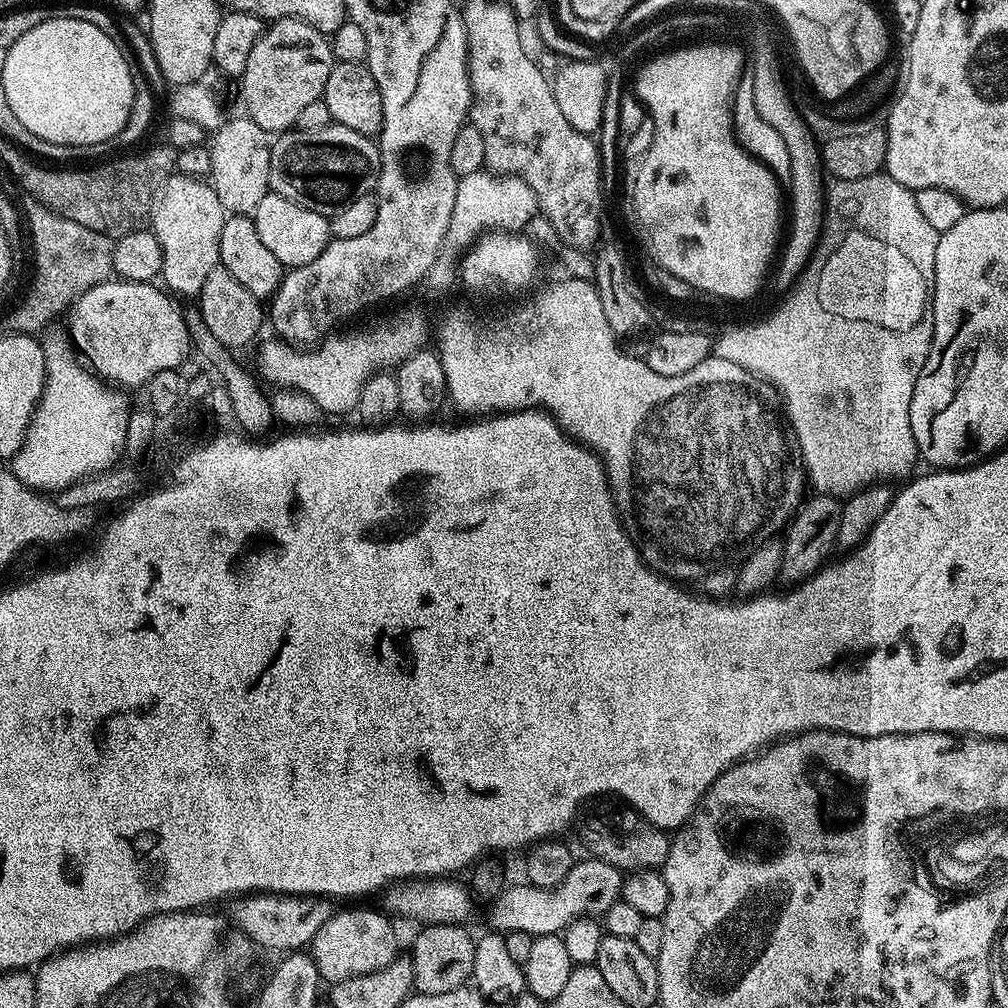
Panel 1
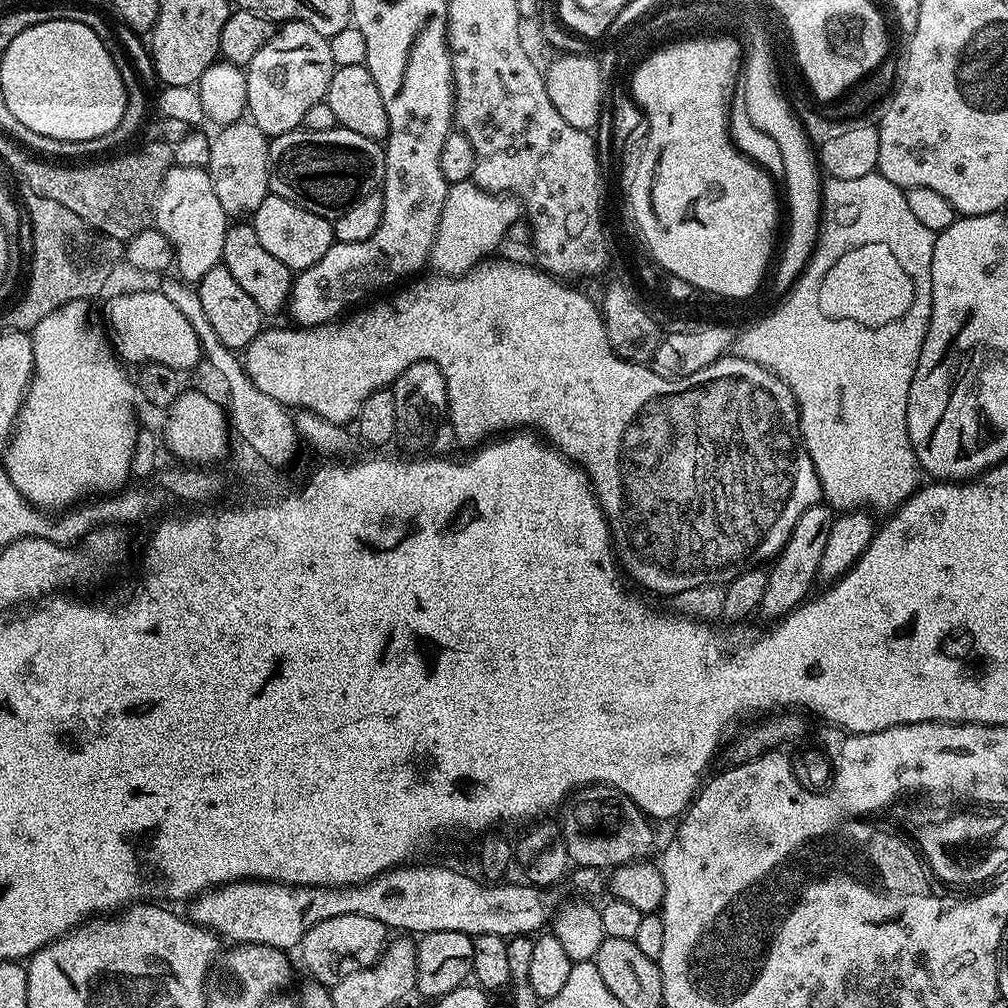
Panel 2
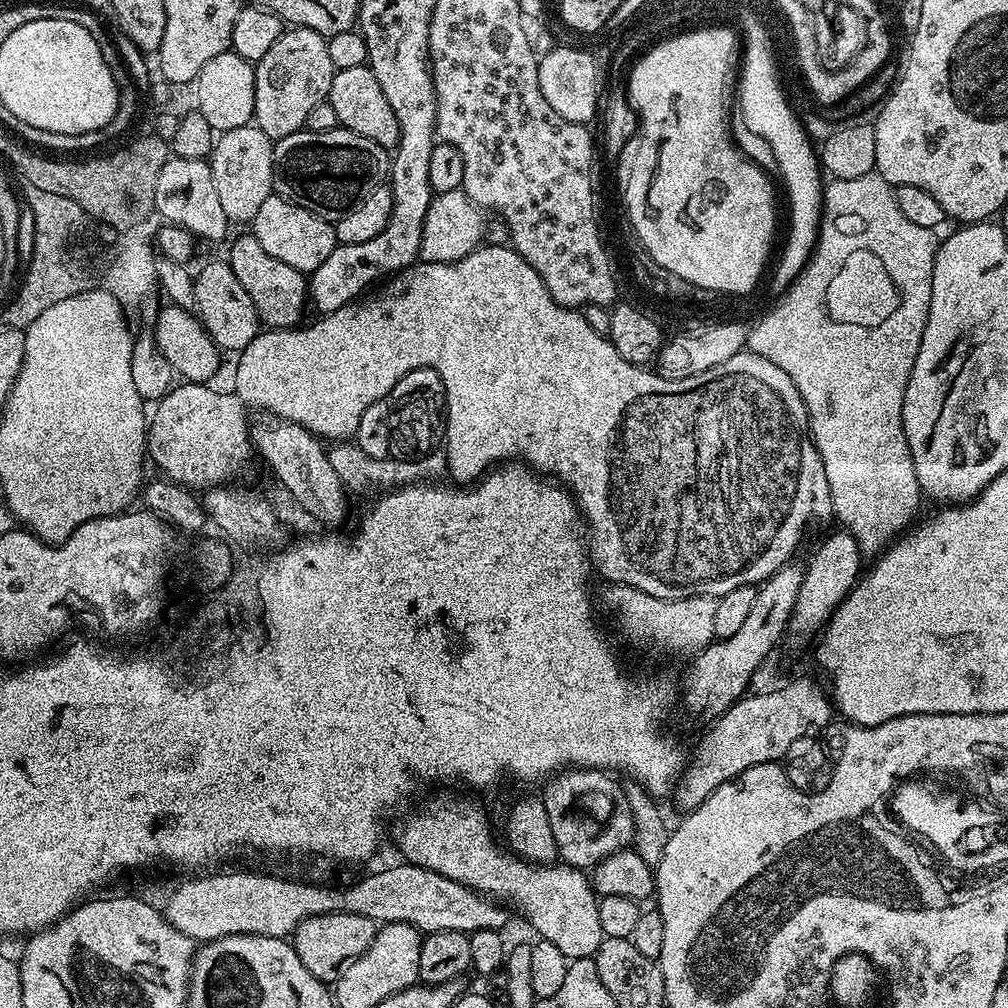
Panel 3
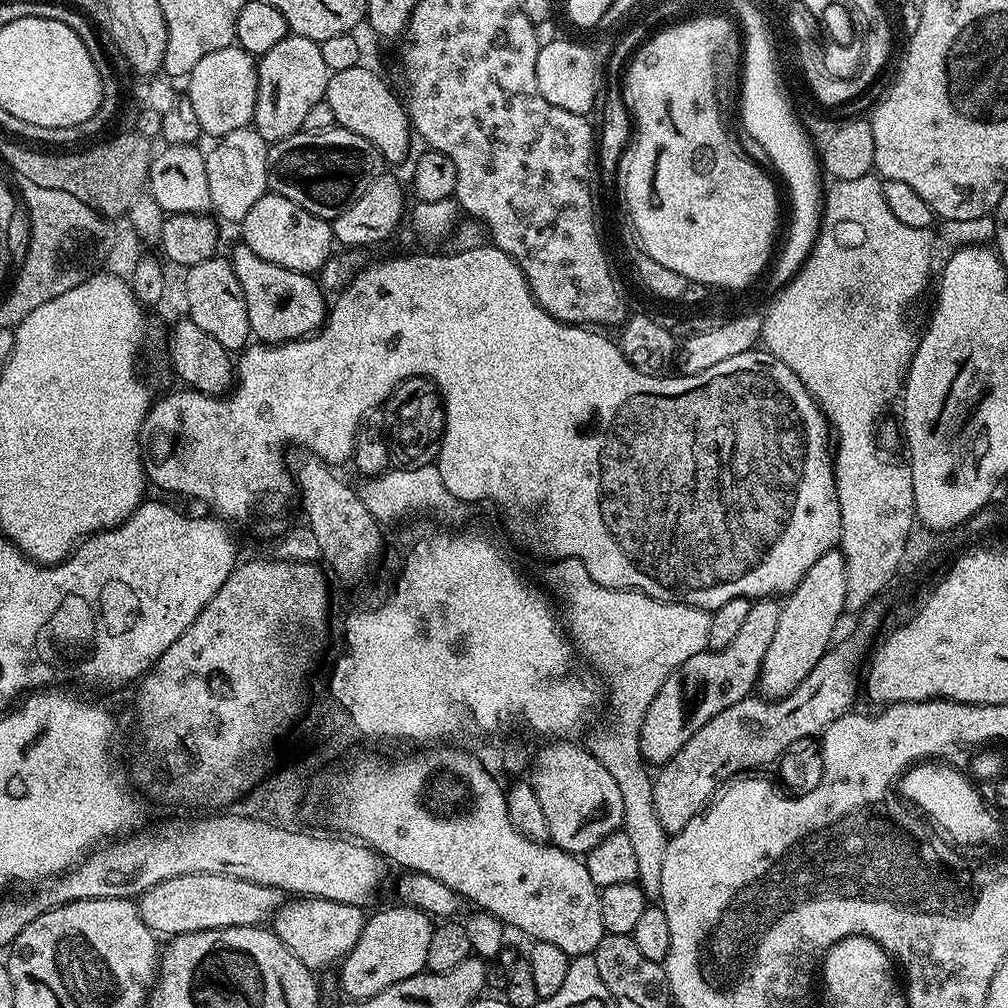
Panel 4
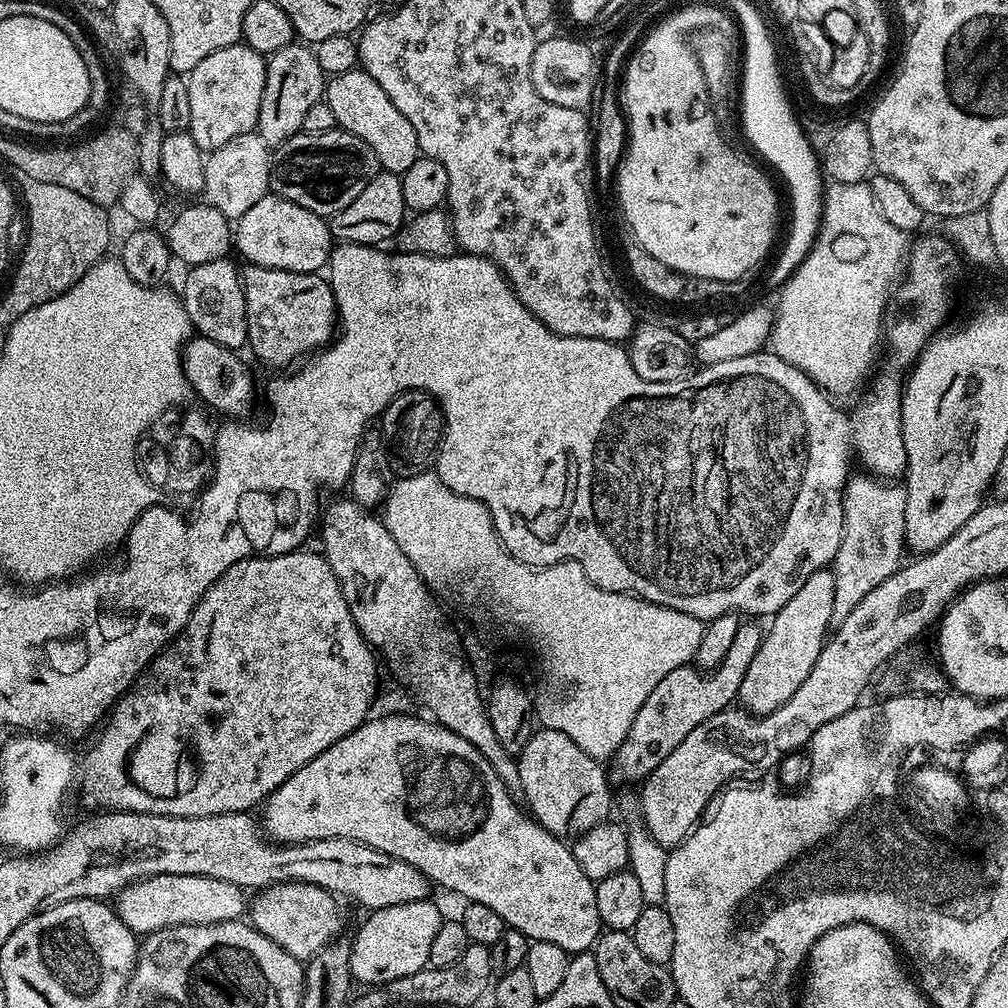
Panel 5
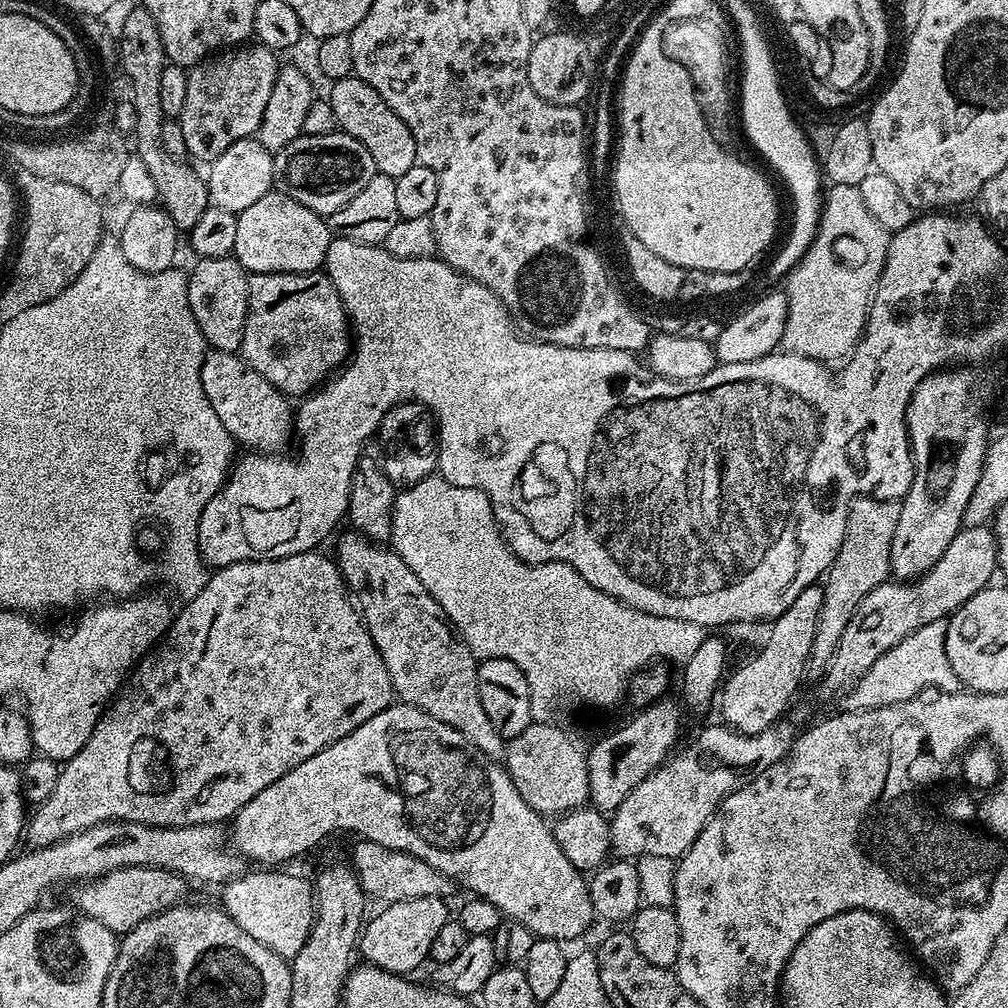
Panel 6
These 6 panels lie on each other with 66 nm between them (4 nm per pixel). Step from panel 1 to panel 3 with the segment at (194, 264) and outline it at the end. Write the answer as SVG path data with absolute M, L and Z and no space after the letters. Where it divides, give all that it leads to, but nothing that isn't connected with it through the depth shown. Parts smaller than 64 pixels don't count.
M169 155L158 173L158 183L154 185L154 202L155 215L161 221L177 224L201 241L220 240L230 228L230 221L222 210L221 200L214 188L214 176L208 160Z

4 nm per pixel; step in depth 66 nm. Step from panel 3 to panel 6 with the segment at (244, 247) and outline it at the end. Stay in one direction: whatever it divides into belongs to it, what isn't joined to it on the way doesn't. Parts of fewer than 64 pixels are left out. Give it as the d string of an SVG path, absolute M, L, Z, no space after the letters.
M323 271L249 275L248 317L239 355L279 392L289 398L309 395L344 367L353 348L348 311Z

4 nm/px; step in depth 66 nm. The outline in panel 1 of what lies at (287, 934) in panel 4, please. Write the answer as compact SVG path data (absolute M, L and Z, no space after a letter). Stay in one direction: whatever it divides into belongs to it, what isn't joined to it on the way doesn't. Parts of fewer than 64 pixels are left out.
M360 906L345 907L348 908L345 912L333 911L332 917L312 939L310 955L315 960L316 969L320 971L321 981L325 985L338 986L350 978L380 972L390 966L401 951L400 944L396 941L396 932L383 911L380 913L372 908L356 907Z

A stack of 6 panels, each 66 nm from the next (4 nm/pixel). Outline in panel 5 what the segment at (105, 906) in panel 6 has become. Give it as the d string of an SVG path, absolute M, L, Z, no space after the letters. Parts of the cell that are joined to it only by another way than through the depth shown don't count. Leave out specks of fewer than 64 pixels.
M158 874L127 884L115 897L114 907L130 931L147 934L179 924L221 924L241 919L246 912L246 892L237 884L222 882L218 878Z

